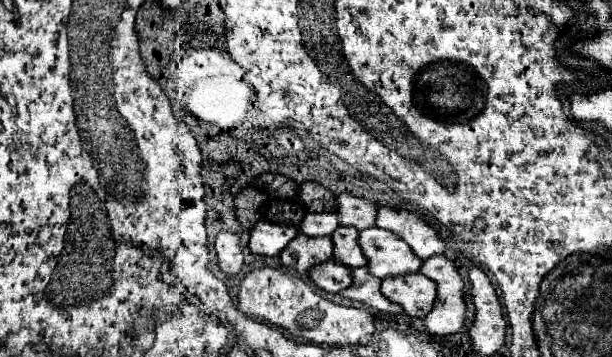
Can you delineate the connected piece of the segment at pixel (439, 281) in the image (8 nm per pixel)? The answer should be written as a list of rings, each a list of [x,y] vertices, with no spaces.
[[[434,255],[420,265],[420,273],[436,283],[436,301],[424,317],[426,333],[452,335],[464,327],[466,303],[462,295],[462,277],[452,261],[444,255]]]

